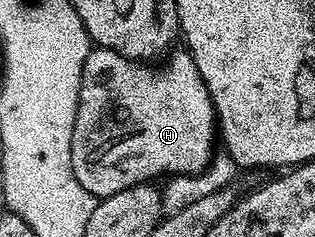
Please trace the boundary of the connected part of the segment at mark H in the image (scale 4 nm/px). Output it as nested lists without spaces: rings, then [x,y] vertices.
[[[91,47],[88,58],[84,62],[76,122],[72,130],[72,170],[76,174],[76,182],[80,182],[80,186],[84,186],[84,190],[88,190],[88,194],[92,194],[95,198],[105,198],[112,194],[120,194],[120,190],[128,190],[137,184],[157,181],[157,176],[162,176],[161,178],[190,176],[194,172],[203,172],[205,168],[210,167],[210,159],[216,155],[217,132],[218,121],[214,114],[214,103],[208,94],[208,86],[204,86],[204,78],[200,78],[200,70],[196,70],[196,62],[190,52],[185,50],[171,51],[161,63],[157,66],[151,66],[146,62],[129,60],[127,56],[120,55],[116,50]]]

